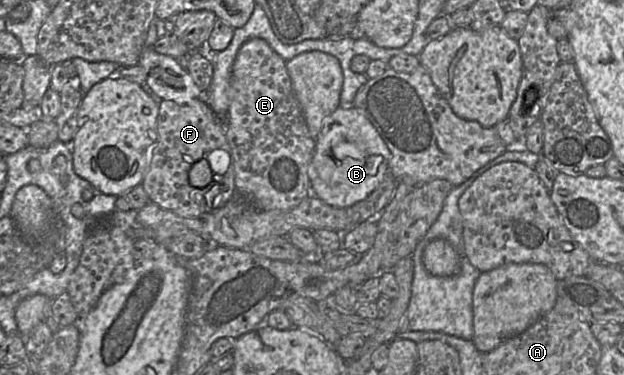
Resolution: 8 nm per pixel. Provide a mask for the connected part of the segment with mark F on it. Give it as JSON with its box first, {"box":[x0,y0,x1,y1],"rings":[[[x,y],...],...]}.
{"box":[141,98,236,218],"rings":[[[196,98],[187,104],[179,105],[171,100],[162,100],[159,104],[157,141],[151,150],[148,168],[141,182],[149,199],[160,207],[186,218],[199,217],[203,213],[223,207],[236,194],[231,164],[224,175],[213,173],[213,183],[205,189],[193,187],[188,176],[193,164],[207,159],[209,153],[215,149],[230,151],[225,124],[207,102]]]}

